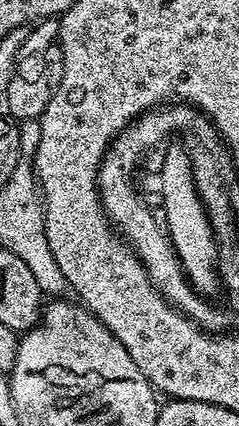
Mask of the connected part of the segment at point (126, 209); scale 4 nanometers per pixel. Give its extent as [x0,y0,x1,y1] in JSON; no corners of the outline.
[99,102,204,262]

